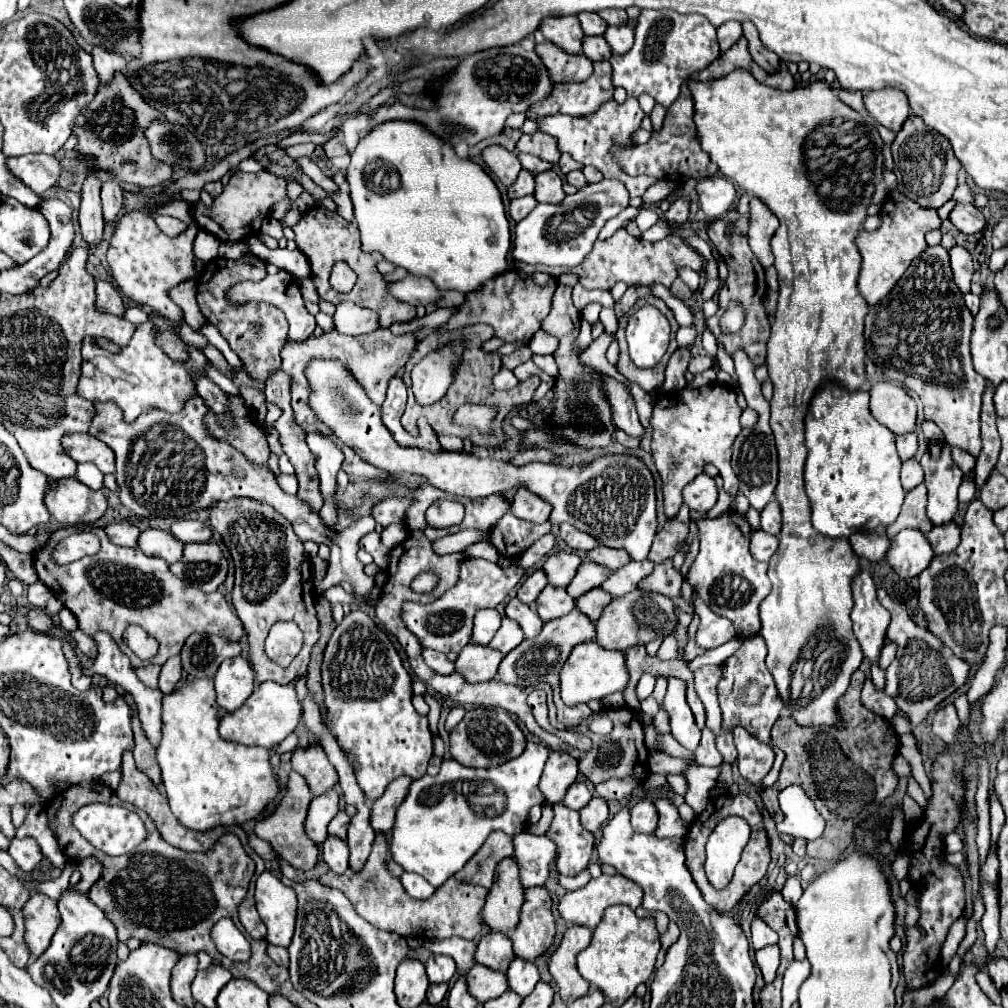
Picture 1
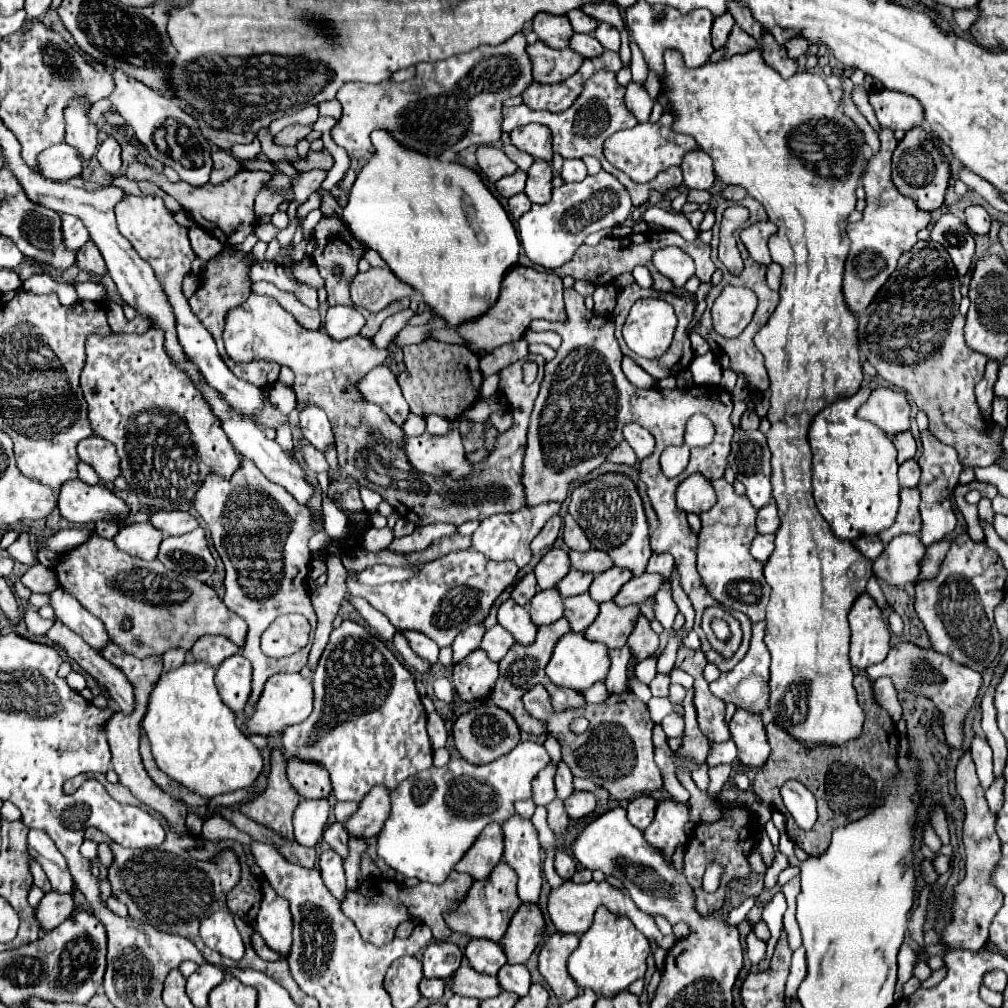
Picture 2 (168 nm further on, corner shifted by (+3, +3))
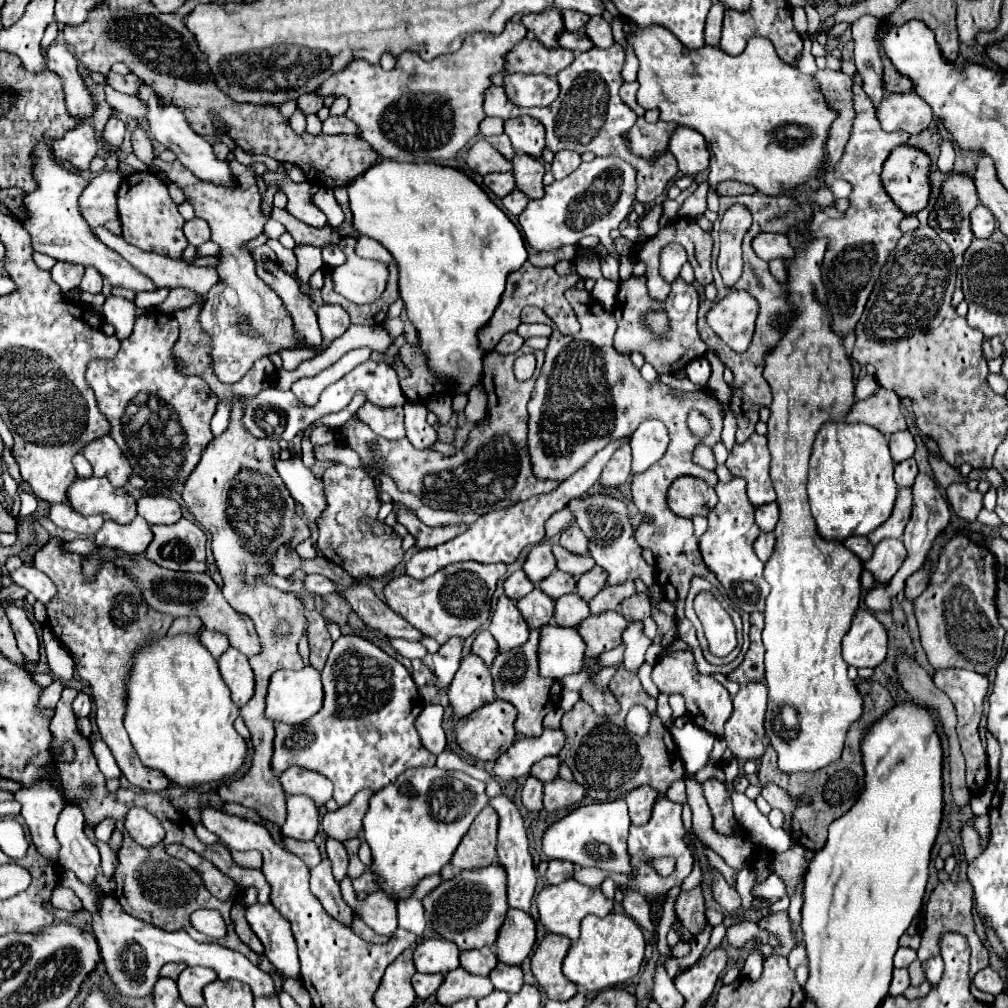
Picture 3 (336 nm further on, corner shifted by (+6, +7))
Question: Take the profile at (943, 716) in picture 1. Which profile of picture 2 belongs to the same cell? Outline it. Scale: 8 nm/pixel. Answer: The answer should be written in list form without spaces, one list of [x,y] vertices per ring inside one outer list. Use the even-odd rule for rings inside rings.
[[[963,753],[959,765],[957,765],[957,793],[961,795],[965,803],[965,821],[963,821],[963,845],[967,855],[967,873],[965,879],[959,881],[953,887],[953,911],[951,911],[951,923],[943,929],[941,941],[947,949],[967,949],[967,951],[981,951],[989,937],[989,925],[999,911],[1003,903],[1003,895],[991,887],[989,875],[997,861],[1001,859],[1001,847],[999,837],[995,833],[995,815],[989,811],[985,793],[979,785],[975,763],[971,759],[971,753]]]

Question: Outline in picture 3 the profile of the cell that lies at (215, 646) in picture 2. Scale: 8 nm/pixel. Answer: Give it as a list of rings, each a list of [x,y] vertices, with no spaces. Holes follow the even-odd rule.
[[[206,629],[200,631],[200,641],[212,653],[214,659],[218,659],[230,647],[230,643],[228,643],[228,639],[224,635],[214,633],[214,631],[206,631]]]

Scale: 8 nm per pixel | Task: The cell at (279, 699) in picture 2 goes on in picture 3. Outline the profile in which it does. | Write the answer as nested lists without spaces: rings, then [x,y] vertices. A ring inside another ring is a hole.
[[[306,665],[300,671],[286,671],[280,669],[270,677],[270,685],[268,685],[268,695],[266,695],[266,717],[272,721],[280,721],[280,723],[288,723],[288,725],[296,725],[306,721],[308,717],[312,717],[314,713],[320,711],[322,705],[322,683],[320,683],[320,671],[312,669],[310,665]]]

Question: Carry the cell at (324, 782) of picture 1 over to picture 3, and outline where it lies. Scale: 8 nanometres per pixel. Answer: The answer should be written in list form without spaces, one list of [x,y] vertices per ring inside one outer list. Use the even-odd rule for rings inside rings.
[[[288,767],[280,775],[280,783],[286,795],[308,795],[316,805],[324,805],[332,797],[332,783],[324,775],[304,767]]]

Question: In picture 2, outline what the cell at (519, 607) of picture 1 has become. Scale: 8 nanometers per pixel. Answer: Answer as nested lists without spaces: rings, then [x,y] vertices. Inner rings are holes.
[[[511,599],[503,601],[499,605],[497,619],[499,619],[499,625],[505,627],[513,635],[515,643],[527,647],[527,645],[531,645],[535,641],[537,627],[531,623],[527,609],[519,607],[515,601],[511,601]]]

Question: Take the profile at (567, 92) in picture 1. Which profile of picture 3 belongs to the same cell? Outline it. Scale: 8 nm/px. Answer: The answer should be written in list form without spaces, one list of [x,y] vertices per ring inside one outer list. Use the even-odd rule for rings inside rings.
[[[506,73],[504,91],[520,107],[546,107],[558,97],[560,85],[552,77]]]

